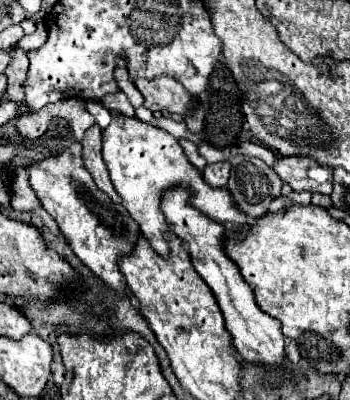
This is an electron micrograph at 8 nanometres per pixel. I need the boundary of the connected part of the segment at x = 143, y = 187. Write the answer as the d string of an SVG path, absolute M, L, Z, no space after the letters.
M116 112L112 114L114 118L110 126L102 132L102 158L108 166L116 192L122 196L122 204L138 222L144 238L160 256L170 254L168 240L164 238L164 234L170 232L170 224L160 210L160 200L162 192L174 186L184 186L190 192L190 204L214 222L222 222L224 228L228 228L230 232L246 232L252 226L250 218L240 212L232 194L226 188L214 188L206 184L206 180L202 180L202 172L194 164L190 164L174 136L138 118L126 118Z

